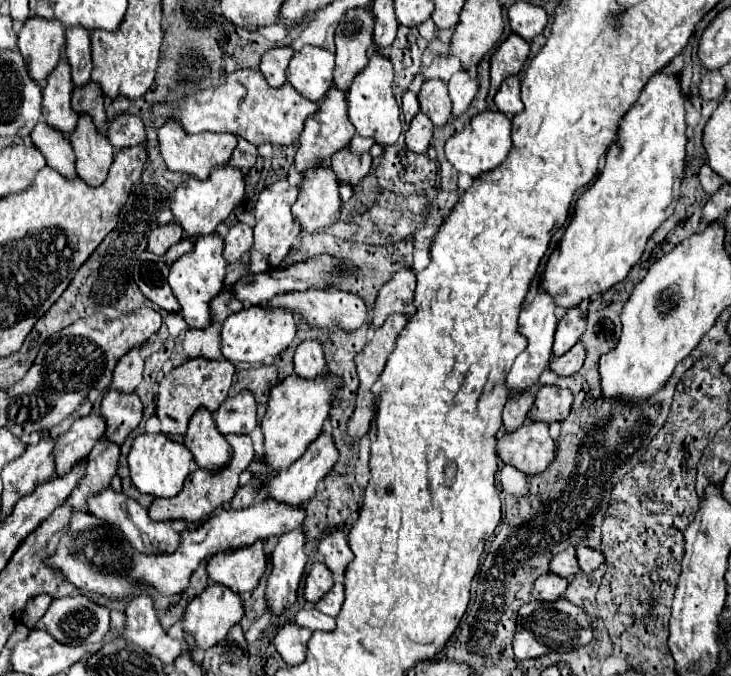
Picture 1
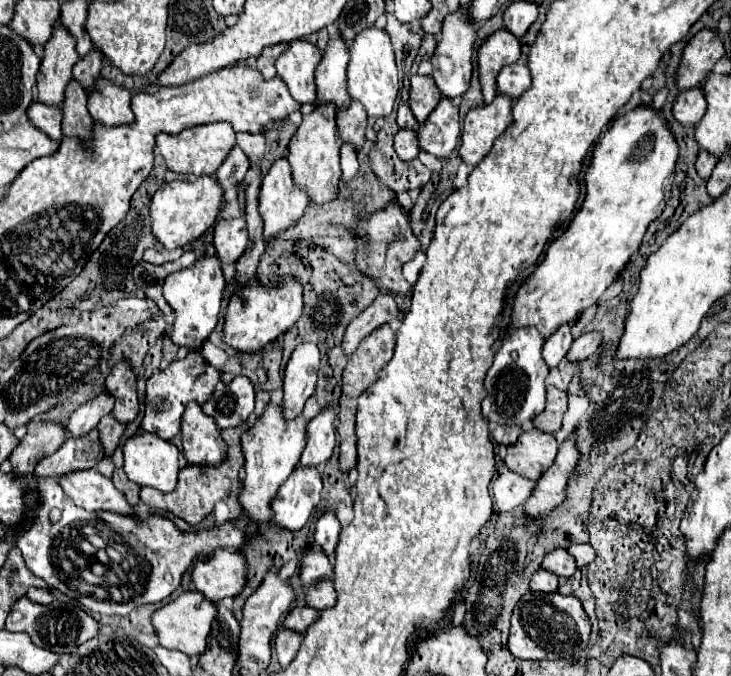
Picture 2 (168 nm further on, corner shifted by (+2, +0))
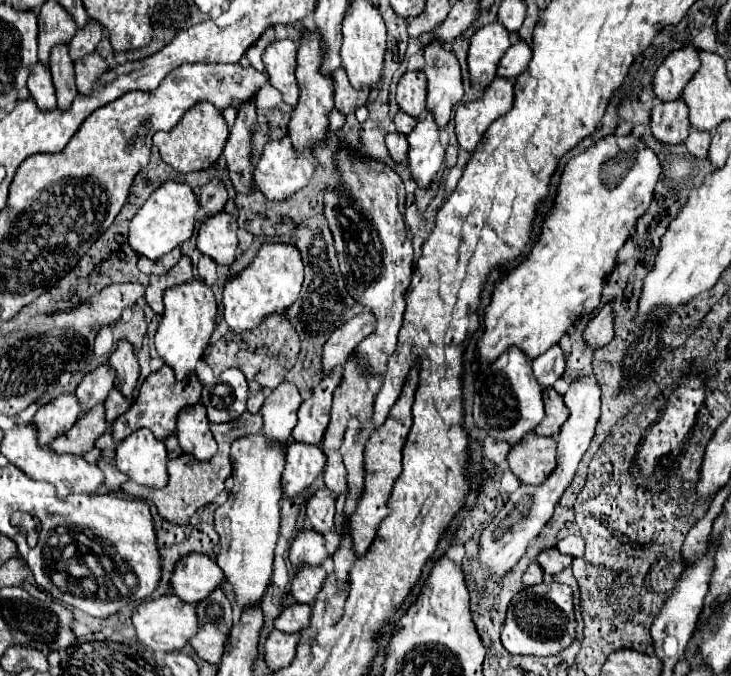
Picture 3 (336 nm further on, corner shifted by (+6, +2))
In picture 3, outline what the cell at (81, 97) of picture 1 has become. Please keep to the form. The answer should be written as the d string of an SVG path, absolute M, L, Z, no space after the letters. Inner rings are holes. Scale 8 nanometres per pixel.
M89 20L87 26L83 30L77 30L73 40L69 42L69 56L73 60L81 60L89 56L91 52L95 52L101 38L103 38L103 28L97 22Z

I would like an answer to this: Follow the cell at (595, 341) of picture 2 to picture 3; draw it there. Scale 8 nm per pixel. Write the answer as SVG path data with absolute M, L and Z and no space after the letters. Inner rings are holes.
M603 306L595 318L589 320L587 328L583 330L583 338L587 342L587 346L591 346L593 350L603 348L605 344L609 344L613 340L613 312L611 306Z

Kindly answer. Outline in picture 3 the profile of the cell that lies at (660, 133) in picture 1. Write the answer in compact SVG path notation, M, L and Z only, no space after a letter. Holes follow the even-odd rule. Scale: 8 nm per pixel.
M609 134L567 162L561 174L555 206L541 224L539 242L515 270L497 282L491 304L485 308L485 334L477 342L481 358L493 362L493 358L499 358L509 346L521 346L529 358L535 358L531 366L541 386L551 386L565 372L565 356L557 342L573 322L591 314L599 306L601 290L615 266L615 254L629 240L637 220L649 210L661 172L663 168L657 154L645 144L643 138L633 134Z

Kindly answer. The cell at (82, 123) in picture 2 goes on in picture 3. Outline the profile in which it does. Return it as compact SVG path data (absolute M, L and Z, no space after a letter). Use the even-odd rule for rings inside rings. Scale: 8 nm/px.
M57 46L51 50L51 64L49 64L53 86L57 90L57 106L63 110L69 110L73 100L77 98L77 86L75 86L75 72L73 72L73 60L69 58L67 46Z

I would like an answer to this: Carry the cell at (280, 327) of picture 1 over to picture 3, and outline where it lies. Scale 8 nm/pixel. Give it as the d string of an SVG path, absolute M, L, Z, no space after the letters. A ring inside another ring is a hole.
M263 244L255 260L237 276L229 278L223 288L223 316L229 328L237 334L253 330L265 318L285 312L297 298L303 284L303 260L291 244Z

